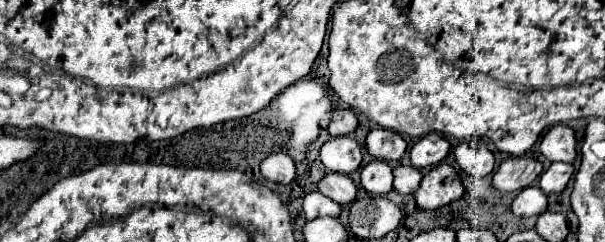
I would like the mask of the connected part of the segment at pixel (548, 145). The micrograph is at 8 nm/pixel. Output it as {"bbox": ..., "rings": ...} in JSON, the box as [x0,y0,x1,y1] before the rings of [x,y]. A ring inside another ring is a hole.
{"bbox":[539,126,577,162],"rings":[[[553,126],[543,138],[539,146],[541,154],[551,162],[573,162],[577,156],[575,134],[569,126]]]}

